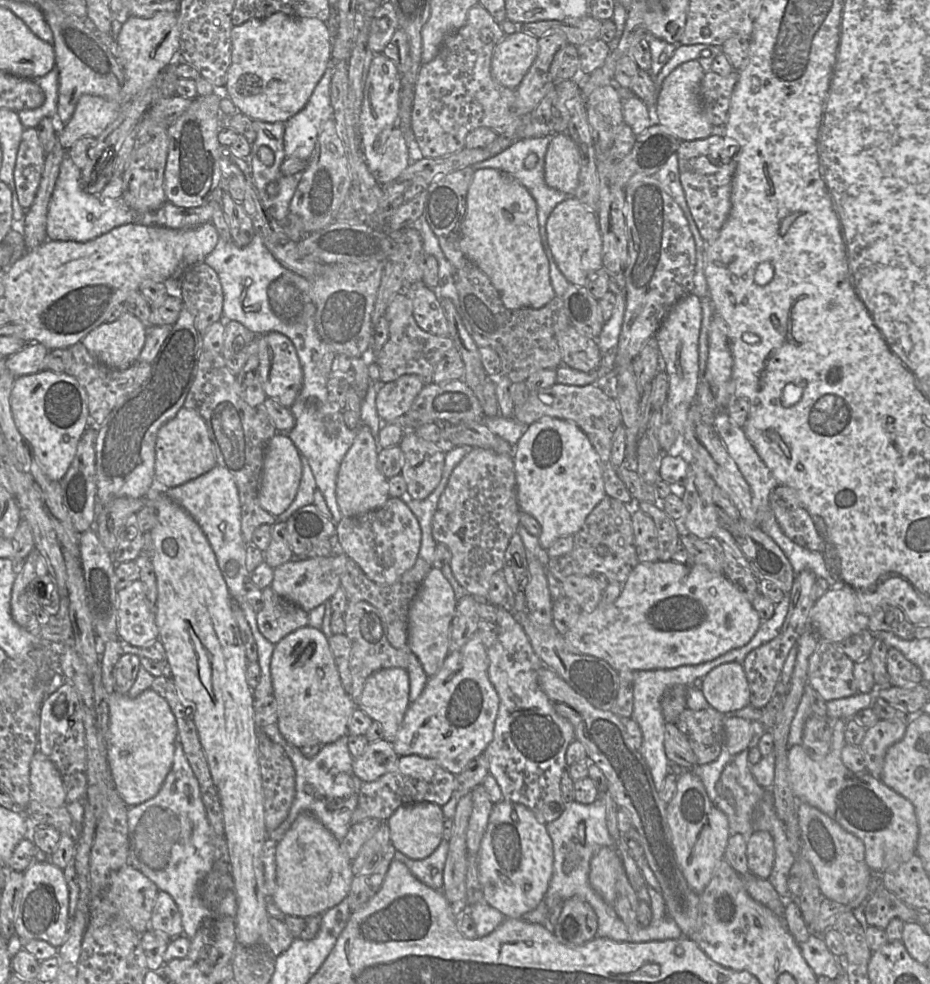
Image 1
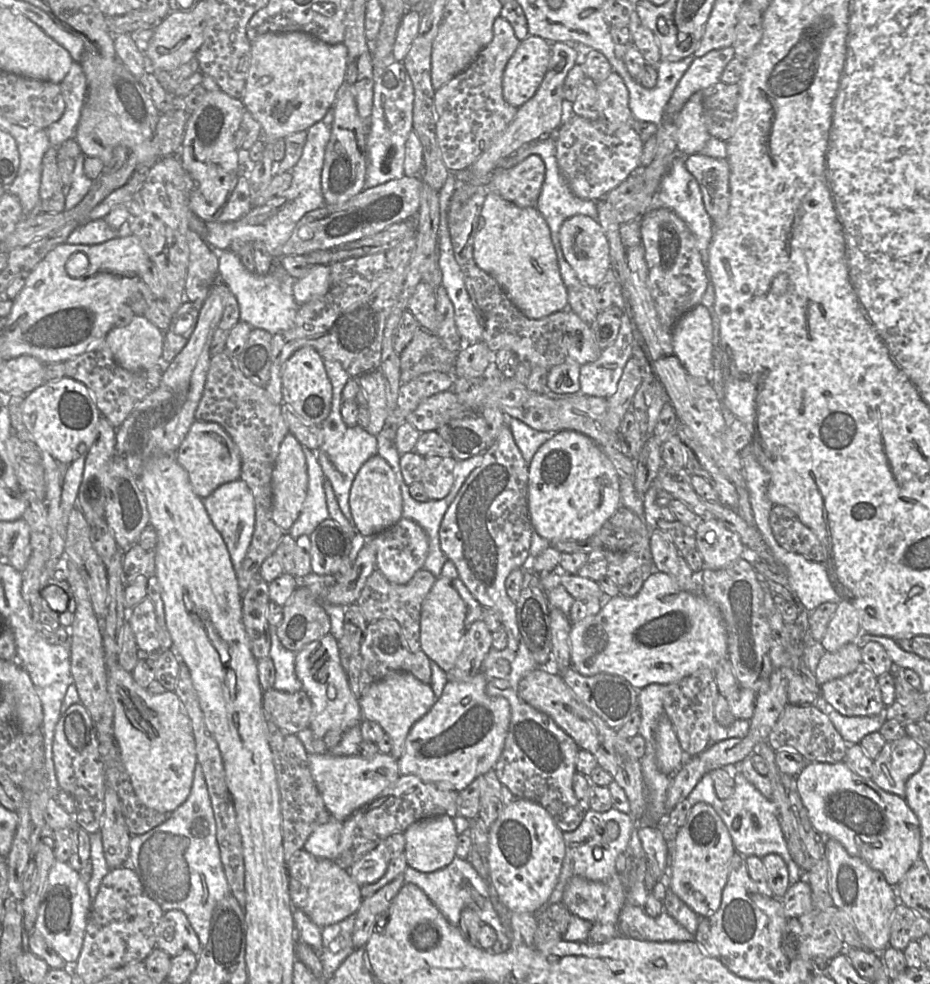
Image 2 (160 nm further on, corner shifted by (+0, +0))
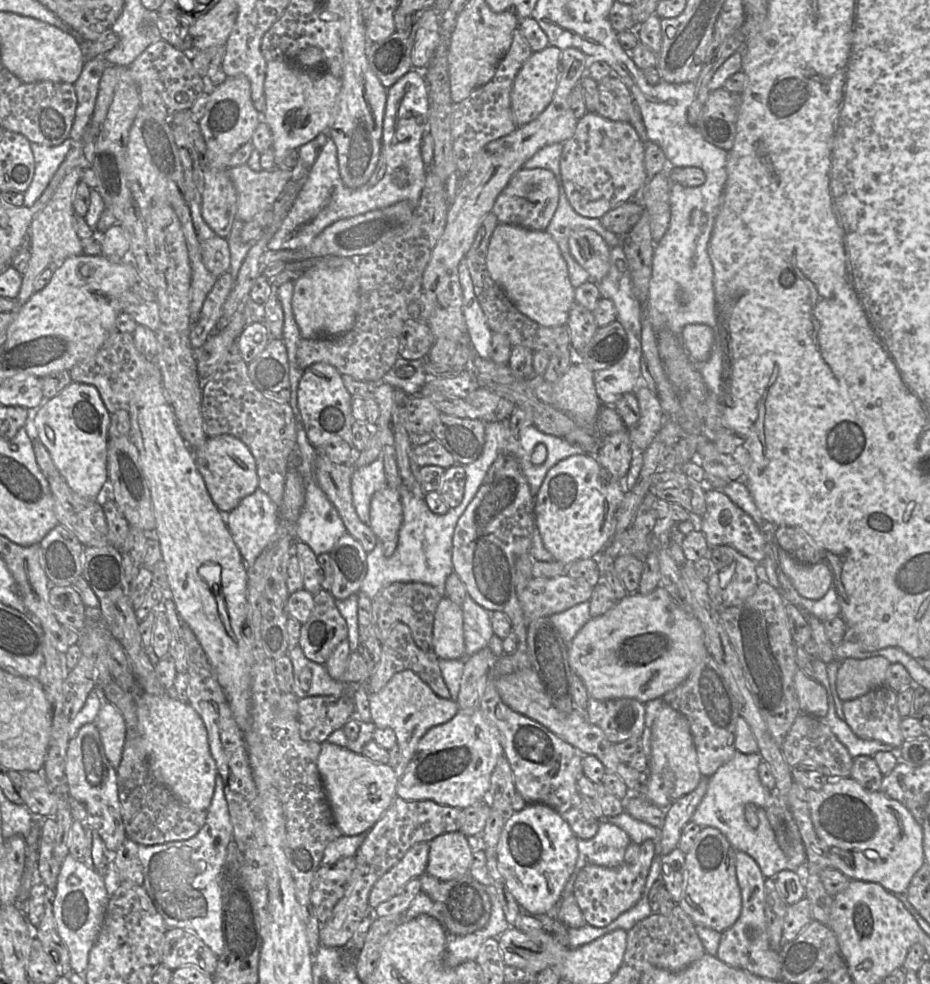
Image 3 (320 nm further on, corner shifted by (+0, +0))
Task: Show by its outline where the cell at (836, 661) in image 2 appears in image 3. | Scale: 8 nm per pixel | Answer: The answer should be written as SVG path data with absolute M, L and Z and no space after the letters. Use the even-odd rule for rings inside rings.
M880 655L864 659L847 658L840 662L836 690L841 701L858 698L870 690L885 685L891 662Z

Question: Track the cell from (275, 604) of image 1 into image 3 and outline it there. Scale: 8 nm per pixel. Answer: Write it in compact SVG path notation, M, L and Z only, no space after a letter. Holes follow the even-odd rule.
M327 590L313 596L314 608L307 622L301 625L298 646L311 661L325 664L333 650L348 637L348 626L336 606L336 599Z

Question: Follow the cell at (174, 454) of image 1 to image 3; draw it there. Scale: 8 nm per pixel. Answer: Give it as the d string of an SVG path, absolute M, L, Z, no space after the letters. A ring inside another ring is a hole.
M228 434L209 437L204 445L192 450L196 459L197 467L204 479L207 490L213 502L221 512L230 512L243 498L258 489L259 481L255 459L248 447L240 439Z

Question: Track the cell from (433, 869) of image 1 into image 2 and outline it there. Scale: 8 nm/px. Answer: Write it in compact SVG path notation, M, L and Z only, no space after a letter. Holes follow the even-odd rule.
M456 856L448 866L431 873L423 873L408 866L403 877L406 883L418 886L451 925L458 927L462 910L470 908L476 912L482 923L491 926L496 931L497 940L491 950L495 953L502 953L509 949L511 941L491 901L490 888L467 860Z

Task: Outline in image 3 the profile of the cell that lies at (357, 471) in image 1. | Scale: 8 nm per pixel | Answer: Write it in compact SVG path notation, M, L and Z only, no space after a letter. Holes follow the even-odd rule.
M385 487L370 502L369 527L379 541L395 538L403 522L403 505L397 488Z

